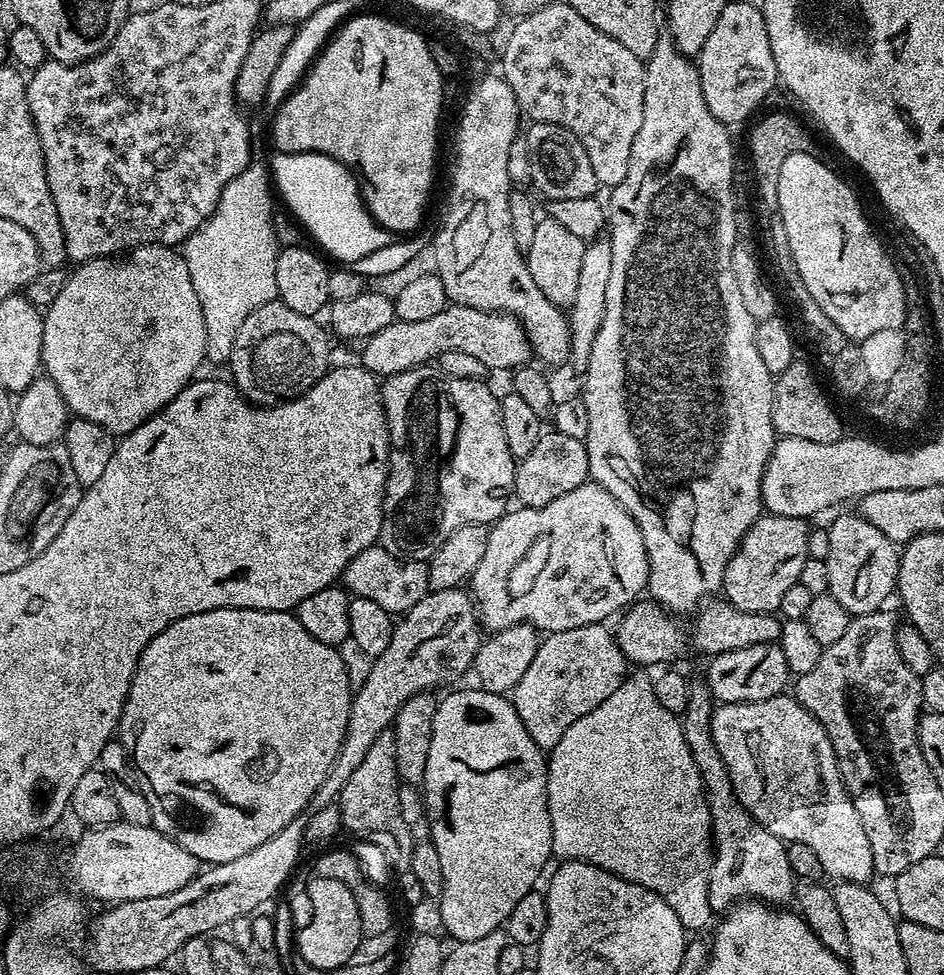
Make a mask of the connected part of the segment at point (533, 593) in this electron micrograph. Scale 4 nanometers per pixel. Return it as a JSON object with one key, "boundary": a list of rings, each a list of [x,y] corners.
{"boundary":[[[585,482],[576,489],[570,490],[569,493],[562,494],[560,498],[554,498],[552,502],[547,502],[541,508],[520,506],[517,509],[517,512],[505,511],[504,515],[487,529],[488,541],[486,542],[485,554],[483,554],[482,560],[478,562],[470,581],[470,595],[476,605],[476,615],[479,616],[481,625],[489,633],[506,630],[506,626],[514,626],[515,624],[533,624],[536,629],[544,634],[574,630],[574,626],[599,624],[607,621],[609,619],[607,616],[614,615],[613,617],[615,617],[621,610],[627,609],[647,589],[648,555],[640,528],[634,517],[601,484]]]}

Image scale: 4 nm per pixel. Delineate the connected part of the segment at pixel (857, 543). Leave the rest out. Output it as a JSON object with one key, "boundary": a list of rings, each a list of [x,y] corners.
{"boundary":[[[858,514],[840,516],[827,525],[830,540],[829,556],[825,558],[827,595],[838,598],[853,616],[881,611],[888,595],[896,592],[901,549],[882,530],[877,530]]]}

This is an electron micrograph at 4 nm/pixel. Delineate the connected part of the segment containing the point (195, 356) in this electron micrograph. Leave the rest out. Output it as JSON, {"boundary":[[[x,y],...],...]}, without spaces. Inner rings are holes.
{"boundary":[[[161,244],[133,248],[131,252],[115,258],[103,256],[97,260],[85,260],[77,263],[73,268],[76,269],[67,273],[58,298],[54,298],[54,302],[43,313],[44,333],[40,355],[42,368],[47,379],[52,380],[58,386],[69,413],[73,417],[94,422],[117,438],[126,436],[138,426],[142,426],[142,422],[146,422],[155,412],[162,411],[182,389],[192,383],[199,373],[196,371],[199,370],[200,363],[205,363],[208,339],[206,338],[206,322],[202,318],[202,302],[198,302],[198,293],[194,290],[194,282],[190,282],[190,270],[186,266],[183,255],[176,248],[163,248]]]}

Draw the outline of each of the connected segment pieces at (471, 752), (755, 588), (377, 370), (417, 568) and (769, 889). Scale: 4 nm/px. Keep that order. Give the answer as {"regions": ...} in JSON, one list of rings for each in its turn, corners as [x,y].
{"regions":[[[[479,686],[464,688],[461,692],[452,692],[447,700],[441,699],[434,714],[434,734],[430,734],[430,755],[426,757],[426,778],[422,785],[424,805],[430,818],[430,837],[432,845],[438,850],[438,858],[442,858],[442,894],[438,897],[440,904],[440,920],[444,928],[453,936],[452,940],[459,942],[483,938],[486,934],[507,925],[510,910],[518,906],[521,898],[526,898],[528,892],[537,887],[536,879],[544,872],[548,859],[553,859],[552,823],[548,813],[548,762],[545,749],[540,748],[526,734],[526,726],[522,726],[522,718],[514,710],[511,699],[507,695],[499,696],[486,692]]],[[[762,514],[746,530],[724,575],[723,599],[738,610],[775,613],[790,586],[800,583],[802,566],[809,560],[807,538],[810,524],[804,518]]],[[[449,303],[438,314],[418,320],[395,320],[361,345],[360,364],[372,375],[387,378],[394,373],[417,368],[436,359],[447,350],[461,351],[482,362],[489,371],[515,370],[525,367],[532,358],[531,344],[516,317],[508,313],[475,310],[473,307]]],[[[373,546],[362,550],[358,558],[354,558],[346,566],[342,584],[352,596],[370,598],[370,602],[378,602],[382,610],[393,614],[403,614],[410,611],[416,603],[427,596],[428,565],[423,560],[399,560],[385,548]]],[[[693,695],[688,709],[684,711],[682,723],[686,746],[690,746],[694,762],[704,783],[704,794],[708,798],[708,809],[712,819],[712,865],[708,867],[708,897],[713,913],[723,914],[741,900],[759,900],[773,906],[784,906],[793,899],[798,883],[786,859],[786,844],[770,834],[742,806],[732,789],[726,763],[715,748],[711,734],[711,716],[714,704],[707,695]]]]}

